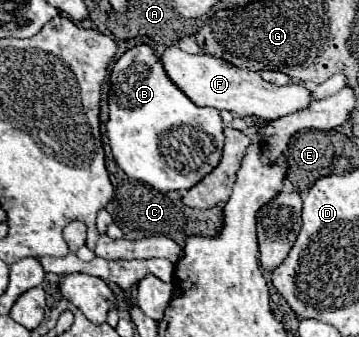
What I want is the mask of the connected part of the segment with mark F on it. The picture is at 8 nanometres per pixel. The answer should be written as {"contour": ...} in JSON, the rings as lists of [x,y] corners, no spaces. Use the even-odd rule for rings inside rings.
{"contour":[[[171,45],[161,55],[163,67],[169,75],[169,79],[195,103],[201,107],[215,107],[215,109],[227,109],[239,117],[253,115],[259,119],[277,119],[283,115],[289,115],[297,109],[303,109],[311,101],[311,91],[301,83],[289,83],[285,87],[277,87],[273,83],[267,83],[261,79],[259,73],[249,69],[239,69],[223,59],[197,53],[187,55],[179,47]]]}

